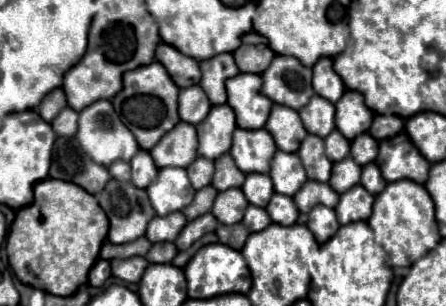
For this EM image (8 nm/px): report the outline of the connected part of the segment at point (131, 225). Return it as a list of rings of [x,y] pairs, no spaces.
[[[112,178],[96,198],[110,218],[108,240],[114,244],[126,244],[144,236],[146,224],[156,216],[146,190],[132,182]]]

